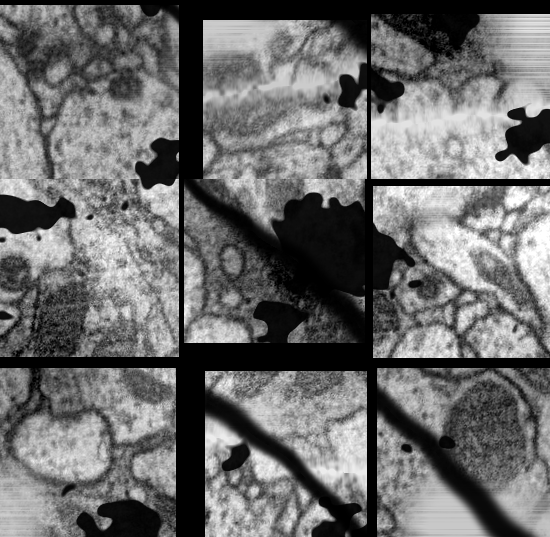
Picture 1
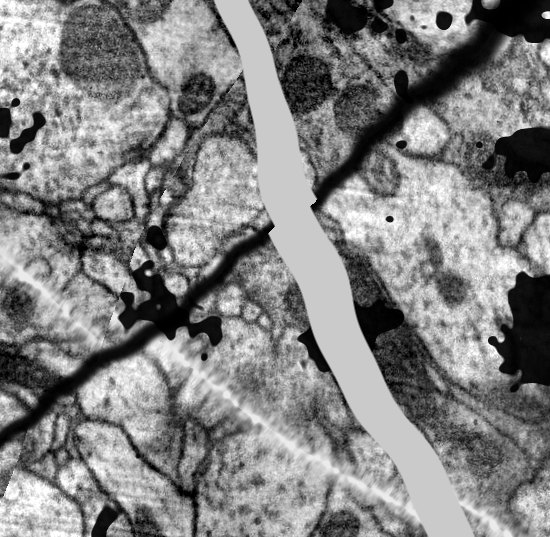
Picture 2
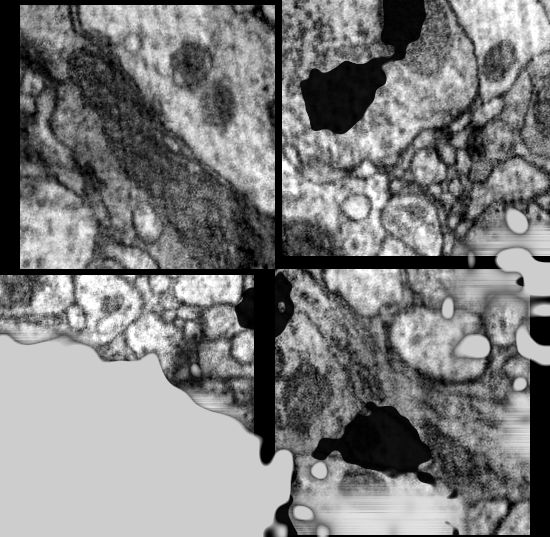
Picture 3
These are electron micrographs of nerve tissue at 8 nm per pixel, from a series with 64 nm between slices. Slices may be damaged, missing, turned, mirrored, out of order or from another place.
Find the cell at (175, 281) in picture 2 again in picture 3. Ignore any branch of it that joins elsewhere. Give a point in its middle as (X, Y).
(160, 283)

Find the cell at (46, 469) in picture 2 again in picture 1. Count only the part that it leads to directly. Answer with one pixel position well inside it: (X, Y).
(446, 315)

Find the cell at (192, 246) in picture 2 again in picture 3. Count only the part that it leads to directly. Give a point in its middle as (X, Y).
(516, 180)

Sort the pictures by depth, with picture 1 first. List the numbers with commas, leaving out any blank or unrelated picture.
1, 3, 2

